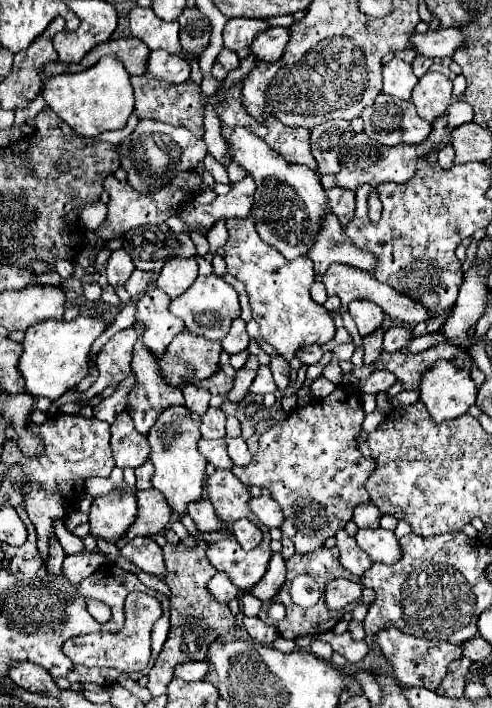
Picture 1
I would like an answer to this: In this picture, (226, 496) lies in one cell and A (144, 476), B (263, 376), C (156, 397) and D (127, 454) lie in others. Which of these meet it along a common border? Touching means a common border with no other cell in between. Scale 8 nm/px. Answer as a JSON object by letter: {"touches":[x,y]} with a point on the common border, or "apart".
{"A":"apart","B":"apart","C":"apart","D":"apart"}

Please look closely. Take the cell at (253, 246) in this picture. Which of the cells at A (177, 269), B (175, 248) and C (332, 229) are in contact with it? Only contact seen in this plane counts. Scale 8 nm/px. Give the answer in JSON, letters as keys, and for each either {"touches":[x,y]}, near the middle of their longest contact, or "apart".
{"A":"apart","B":"apart","C":{"touches":[312,263]}}

